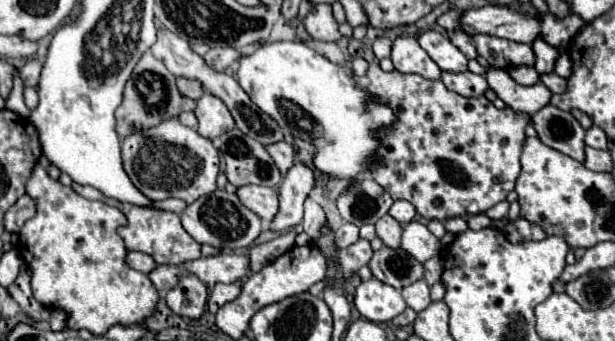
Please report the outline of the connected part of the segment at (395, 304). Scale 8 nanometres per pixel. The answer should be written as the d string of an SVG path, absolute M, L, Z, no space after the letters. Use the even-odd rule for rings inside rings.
M371 278L369 282L361 282L357 286L355 308L371 322L391 322L407 308L407 304L399 290Z

